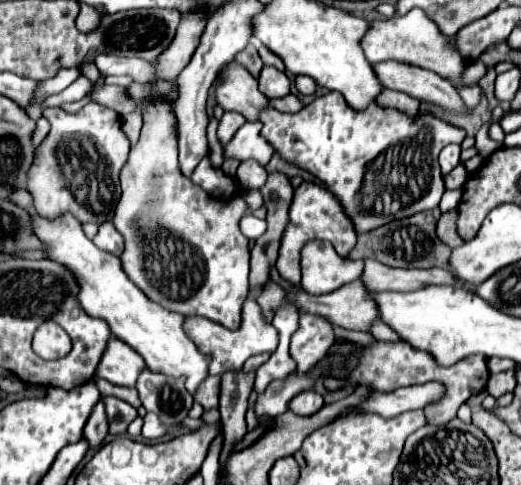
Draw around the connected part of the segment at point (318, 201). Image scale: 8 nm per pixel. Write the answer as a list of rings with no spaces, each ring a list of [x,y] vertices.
[[[302,182],[294,190],[294,198],[288,210],[288,224],[282,234],[280,254],[276,260],[276,268],[282,278],[286,278],[292,284],[300,284],[300,250],[310,240],[328,240],[334,250],[346,258],[350,250],[356,246],[356,232],[352,228],[352,222],[344,216],[344,210],[340,208],[340,202],[322,186],[312,182]]]

